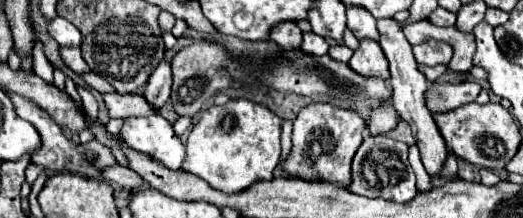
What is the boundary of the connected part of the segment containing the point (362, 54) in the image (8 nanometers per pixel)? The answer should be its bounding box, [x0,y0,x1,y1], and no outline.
[349,41,389,79]

